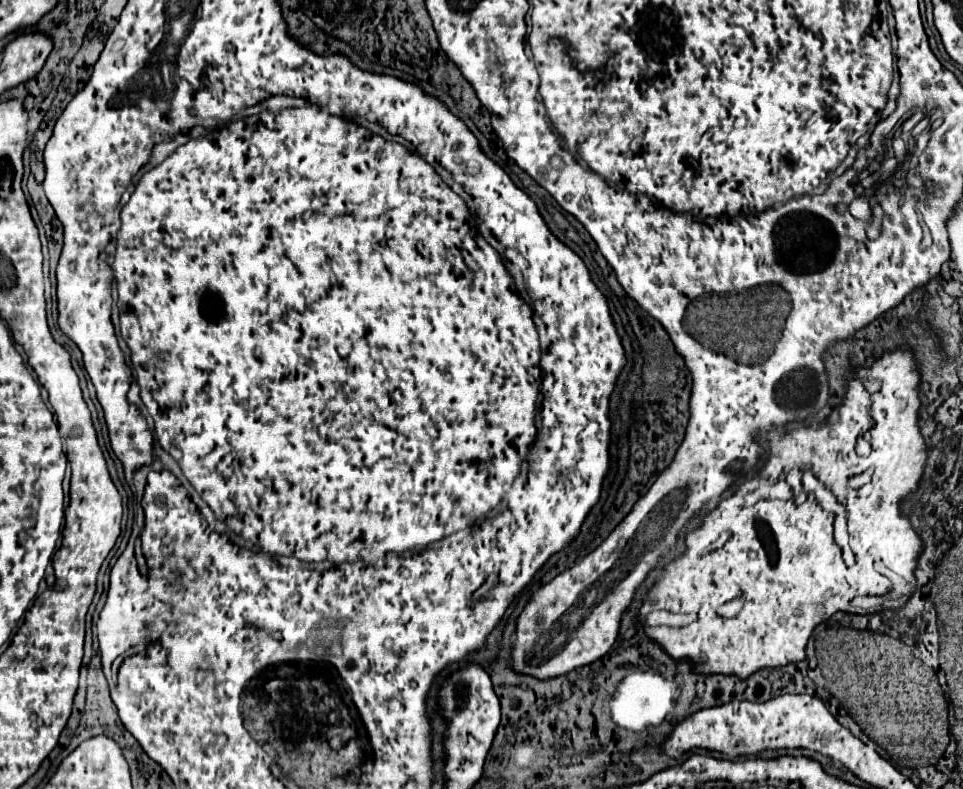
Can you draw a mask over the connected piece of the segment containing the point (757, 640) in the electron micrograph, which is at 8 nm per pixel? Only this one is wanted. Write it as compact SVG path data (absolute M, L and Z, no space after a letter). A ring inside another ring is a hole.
M899 346L897 350L887 352L887 354L883 354L881 358L877 358L875 364L873 364L873 368L867 370L867 376L873 376L873 378L877 378L877 380L883 382L879 392L875 392L875 394L871 396L860 381L856 379L851 380L851 382L848 383L848 389L844 394L843 402L841 402L837 408L831 410L831 414L827 416L827 422L823 422L823 424L811 424L811 426L801 426L801 428L789 430L787 434L771 436L771 438L769 438L769 458L767 458L767 462L763 464L763 468L759 470L759 474L757 474L755 478L743 482L743 484L735 490L735 494L733 494L731 498L723 498L715 510L711 510L709 514L705 514L705 516L701 518L699 528L695 528L695 530L691 530L691 532L685 534L685 552L663 568L661 578L655 580L653 588L647 592L647 596L645 596L645 600L643 600L643 606L641 606L641 610L639 610L639 612L651 612L651 610L661 608L661 610L669 610L669 612L675 612L675 614L677 614L677 612L681 612L681 614L691 614L691 610L693 610L693 612L697 614L697 620L695 620L693 624L689 624L689 626L683 626L683 628L671 628L671 626L645 628L647 638L653 640L661 650L665 650L673 660L677 660L677 662L681 662L681 660L697 662L697 656L699 656L701 652L705 652L705 654L707 654L707 668L703 668L703 674L705 674L705 676L711 676L711 674L725 674L725 676L737 676L737 678L745 680L745 678L749 678L751 674L755 674L757 670L761 670L761 668L783 668L783 666L787 666L787 664L805 660L805 646L807 646L807 642L809 642L809 636L811 636L813 628L815 628L817 624L825 622L827 618L831 618L835 612L849 612L849 614L877 614L877 612L885 612L885 610L897 612L897 610L901 610L901 608L907 604L907 600L913 596L913 592L915 592L915 588L917 588L917 580L915 580L915 574L913 574L913 572L915 572L915 568L917 568L917 558L919 558L919 554L923 552L923 540L921 540L921 536L913 530L909 518L903 514L901 502L907 500L913 492L917 492L919 482L921 482L921 478L923 478L925 462L927 462L927 446L925 446L921 428L919 428L919 424L917 424L917 420L919 420L919 408L921 408L921 400L919 400L919 388L921 388L919 364L917 364L917 360L915 360L915 354L913 354L907 346ZM863 430L867 430L865 438L867 438L869 444L871 444L871 454L869 454L867 458L859 458L859 456L855 454L855 440L857 440L857 436L859 436ZM799 462L811 464L811 472L813 472L823 484L829 484L829 488L833 488L833 494L837 496L837 502L839 502L839 504L847 504L849 530L851 530L851 546L853 546L853 550L855 550L855 554L857 554L855 566L847 568L847 566L843 564L843 560L841 560L841 548L839 548L839 546L835 544L835 540L833 540L833 514L823 512L821 506L817 504L815 496L809 496L807 502L805 502L803 506L795 506L793 502L781 502L781 500L757 500L755 504L747 502L747 496L751 496L751 494L759 488L759 480L761 480L763 476L765 476L765 478L779 478L779 476L785 476L785 478L787 478L787 476L789 476L787 470L795 468L795 464L799 464ZM867 468L875 468L873 480L871 480L869 484L865 484L863 488L859 488L859 490L849 488L849 486L847 486L847 480L849 480L851 476L855 476L855 474L861 474L861 472L867 470ZM735 594L743 594L743 610L739 612L739 616L737 616L737 618L721 618L721 616L717 616L717 608L719 608L721 604L729 602L729 600L735 600Z

